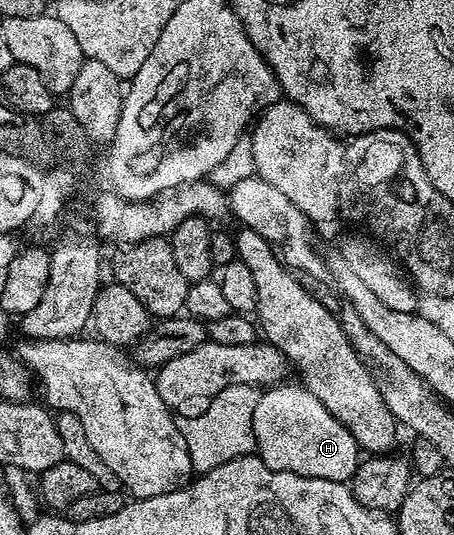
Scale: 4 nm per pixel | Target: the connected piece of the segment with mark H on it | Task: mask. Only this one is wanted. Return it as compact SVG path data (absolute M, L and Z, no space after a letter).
M286 385L271 386L259 393L256 412L252 416L257 457L268 464L268 468L280 472L349 483L360 461L358 441L305 386Z

